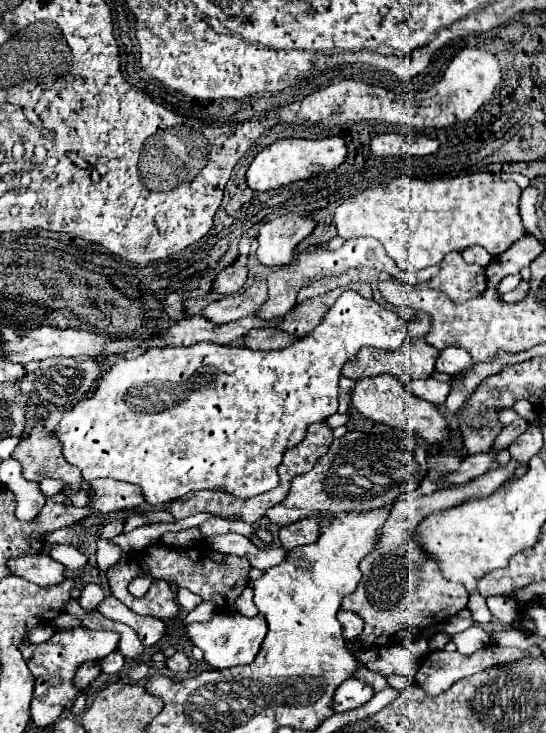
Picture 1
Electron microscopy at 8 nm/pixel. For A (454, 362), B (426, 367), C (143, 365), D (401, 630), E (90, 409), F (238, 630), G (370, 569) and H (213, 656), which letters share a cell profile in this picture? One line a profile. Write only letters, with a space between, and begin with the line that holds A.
A
B
C E
D G
F H

